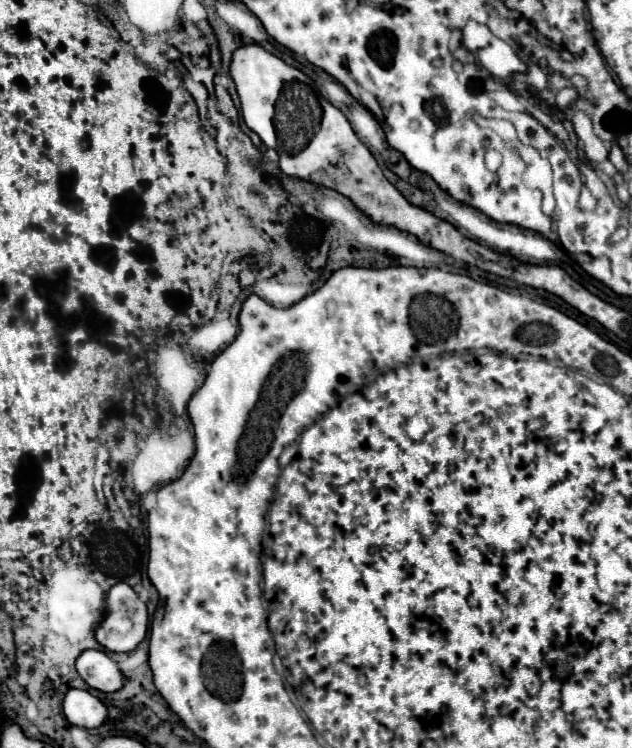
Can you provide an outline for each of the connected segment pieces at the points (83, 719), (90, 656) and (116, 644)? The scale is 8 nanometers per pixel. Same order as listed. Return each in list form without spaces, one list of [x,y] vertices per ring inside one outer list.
[[[71,688],[65,694],[63,712],[71,724],[87,730],[103,726],[103,722],[109,716],[107,706],[99,698],[91,696],[87,690],[75,690],[75,688]]]
[[[85,650],[77,658],[77,672],[91,688],[101,692],[117,692],[125,684],[117,662],[103,650]]]
[[[125,582],[115,584],[107,596],[107,608],[97,640],[111,652],[133,652],[147,636],[149,612],[133,588]]]

